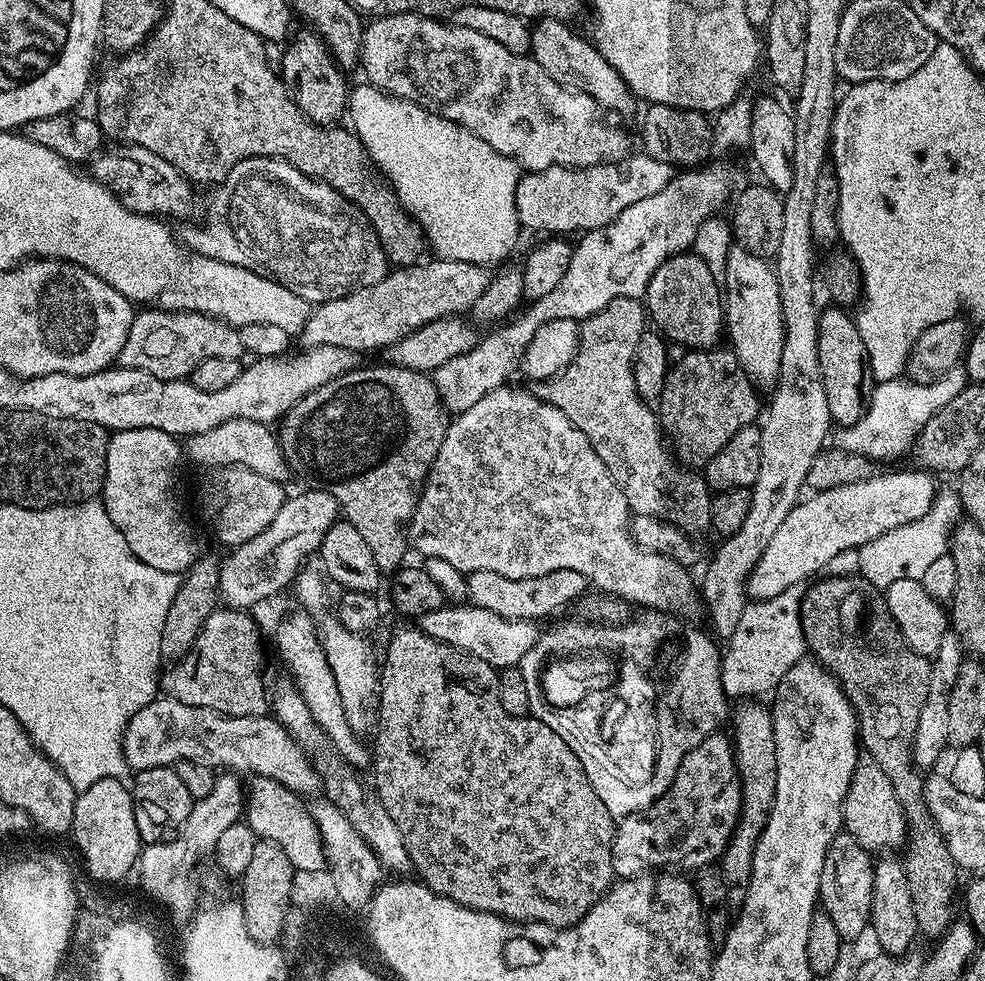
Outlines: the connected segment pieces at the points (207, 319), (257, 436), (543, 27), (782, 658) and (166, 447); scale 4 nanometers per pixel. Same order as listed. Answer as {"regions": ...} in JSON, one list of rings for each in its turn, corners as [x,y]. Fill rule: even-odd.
{"regions":[[[[152,306],[133,315],[126,346],[122,346],[116,364],[121,368],[154,374],[159,380],[183,380],[191,377],[198,362],[206,362],[206,358],[240,360],[244,355],[240,329],[225,320],[201,312],[169,312]]],[[[234,418],[230,422],[222,422],[222,426],[214,426],[214,430],[187,437],[186,456],[196,464],[249,468],[254,470],[254,474],[262,474],[262,478],[281,482],[288,482],[294,476],[284,452],[280,449],[277,433],[267,424],[250,422],[250,418]]],[[[541,17],[532,27],[530,54],[546,74],[559,85],[572,91],[582,92],[593,97],[603,111],[628,114],[635,99],[621,75],[602,56],[596,46],[587,38],[582,38],[565,20]]],[[[803,585],[788,587],[774,598],[749,601],[739,625],[728,637],[728,650],[723,651],[723,690],[736,698],[754,698],[771,693],[786,670],[792,669],[808,652],[802,624],[802,605],[806,590]]],[[[122,428],[108,437],[106,474],[102,503],[110,522],[122,530],[130,550],[146,566],[177,574],[187,573],[200,559],[202,549],[192,533],[192,524],[180,509],[176,497],[176,471],[182,460],[177,437],[157,428]]]]}

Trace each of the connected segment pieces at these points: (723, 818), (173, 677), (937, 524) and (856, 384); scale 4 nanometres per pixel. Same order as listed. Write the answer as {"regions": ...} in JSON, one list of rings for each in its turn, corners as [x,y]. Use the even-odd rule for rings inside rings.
{"regions":[[[[717,730],[690,750],[677,767],[672,784],[653,799],[657,800],[645,812],[629,811],[617,823],[612,843],[612,870],[617,877],[631,878],[653,870],[668,870],[673,867],[671,864],[677,864],[680,870],[706,868],[723,857],[726,846],[732,843],[732,833],[742,811],[742,781],[736,770],[734,744],[725,733],[724,736],[723,731]]],[[[227,606],[217,607],[206,618],[192,649],[182,662],[176,662],[172,669],[162,676],[163,695],[171,700],[186,702],[186,706],[202,706],[223,716],[262,716],[270,708],[270,688],[264,685],[264,648],[260,645],[260,628],[251,620],[249,613]]],[[[953,489],[939,491],[926,516],[908,525],[900,526],[860,547],[859,575],[881,590],[886,590],[900,580],[921,581],[927,567],[949,551],[952,533],[957,529],[963,514],[963,504]]],[[[831,307],[818,316],[817,350],[832,423],[844,428],[858,423],[868,411],[874,379],[857,321],[852,316],[848,317],[843,307]]]]}

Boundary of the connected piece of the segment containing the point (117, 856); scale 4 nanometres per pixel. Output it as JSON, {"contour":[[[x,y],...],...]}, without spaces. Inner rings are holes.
{"contour":[[[102,778],[102,782],[94,782],[85,792],[79,793],[74,806],[74,818],[70,829],[70,836],[76,839],[76,848],[88,867],[88,872],[104,886],[116,886],[128,876],[128,871],[137,867],[142,851],[142,841],[138,834],[138,822],[134,822],[134,802],[132,789],[120,778]]]}

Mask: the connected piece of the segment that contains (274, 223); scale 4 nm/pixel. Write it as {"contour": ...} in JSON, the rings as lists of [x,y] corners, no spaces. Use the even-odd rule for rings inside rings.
{"contour":[[[251,156],[246,158],[242,162],[238,162],[238,166],[234,166],[234,170],[230,170],[228,177],[213,192],[216,193],[208,200],[208,217],[204,220],[204,228],[188,228],[185,230],[184,236],[182,235],[183,243],[200,256],[221,260],[227,264],[237,264],[243,268],[263,270],[282,286],[294,290],[296,294],[312,306],[319,306],[325,300],[347,296],[349,292],[359,288],[374,286],[374,282],[382,282],[382,278],[386,278],[389,274],[390,261],[388,255],[384,252],[378,234],[370,227],[364,213],[351,200],[344,197],[341,192],[336,192],[330,185],[325,184],[323,180],[315,176],[306,175],[305,172],[295,168],[288,160],[278,156]]]}

